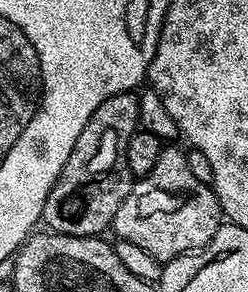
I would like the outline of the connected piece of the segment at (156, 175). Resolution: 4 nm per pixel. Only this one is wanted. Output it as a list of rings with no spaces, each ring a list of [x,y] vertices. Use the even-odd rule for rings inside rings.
[[[178,145],[163,146],[152,173],[131,182],[128,197],[124,197],[120,209],[116,209],[112,224],[113,234],[116,233],[118,239],[140,245],[140,249],[152,253],[163,265],[191,251],[205,249],[224,222],[222,206],[213,186],[192,174],[186,151],[174,146]]]

